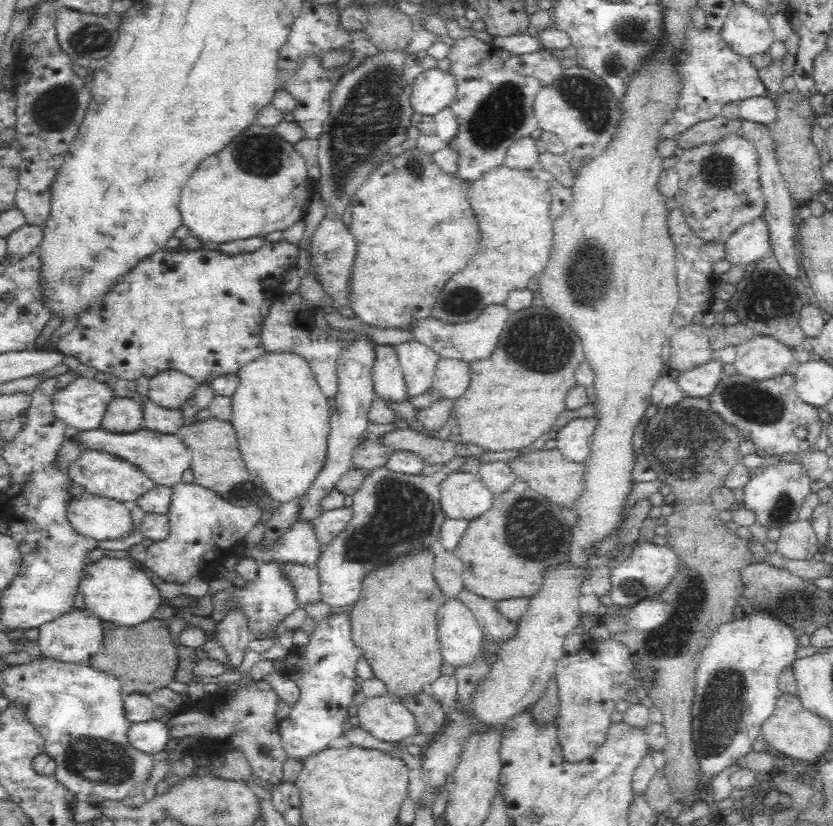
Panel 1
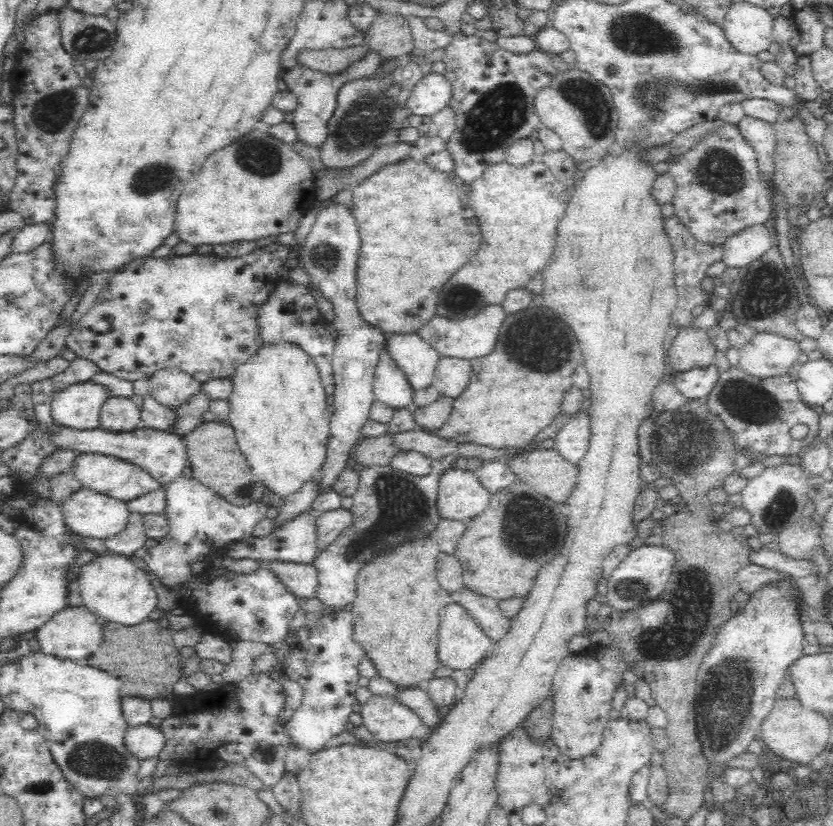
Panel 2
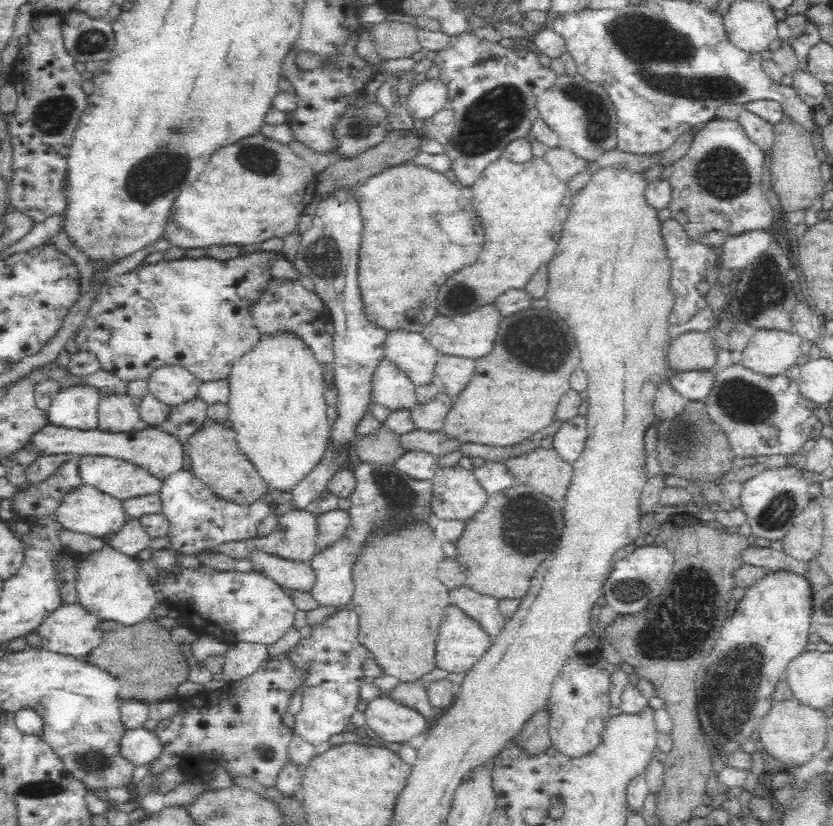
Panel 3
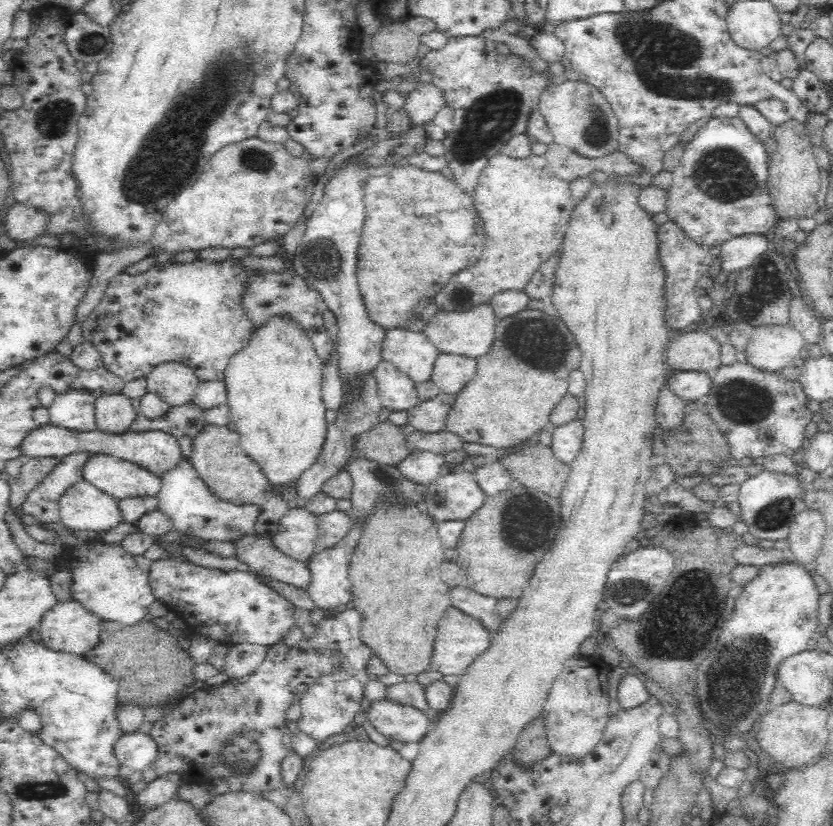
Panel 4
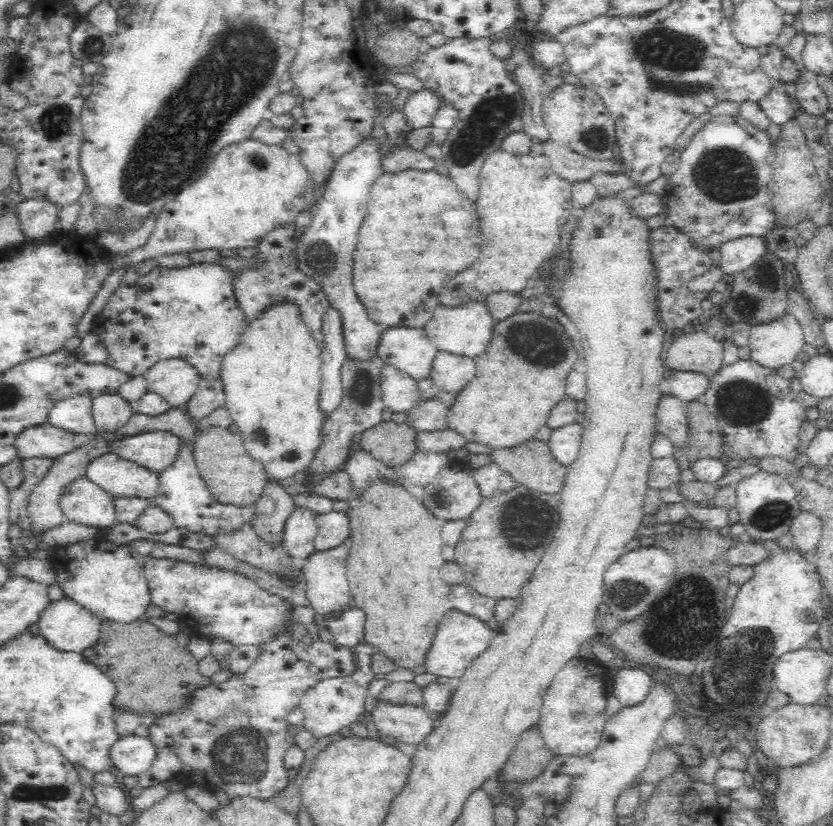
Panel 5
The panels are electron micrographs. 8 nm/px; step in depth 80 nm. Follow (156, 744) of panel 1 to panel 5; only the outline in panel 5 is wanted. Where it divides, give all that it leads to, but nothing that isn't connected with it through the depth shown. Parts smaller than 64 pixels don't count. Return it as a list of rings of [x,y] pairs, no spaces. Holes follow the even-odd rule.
[[[134,734],[119,738],[111,746],[109,757],[119,778],[138,776],[152,766],[157,755],[156,750],[148,737]]]

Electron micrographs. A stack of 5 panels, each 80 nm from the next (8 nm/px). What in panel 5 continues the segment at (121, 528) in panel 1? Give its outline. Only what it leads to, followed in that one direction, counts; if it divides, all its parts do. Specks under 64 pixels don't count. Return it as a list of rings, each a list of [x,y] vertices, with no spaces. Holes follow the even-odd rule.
[[[84,475],[63,488],[59,503],[66,520],[102,530],[116,524],[112,499]]]

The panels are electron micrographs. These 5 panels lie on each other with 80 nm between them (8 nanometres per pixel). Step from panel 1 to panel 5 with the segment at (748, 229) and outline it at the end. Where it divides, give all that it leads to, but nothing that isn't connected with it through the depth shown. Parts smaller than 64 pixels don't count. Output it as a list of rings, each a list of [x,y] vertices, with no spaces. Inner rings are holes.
[[[743,237],[724,242],[719,248],[719,267],[724,275],[733,275],[750,268],[768,250],[766,240],[760,237]]]

